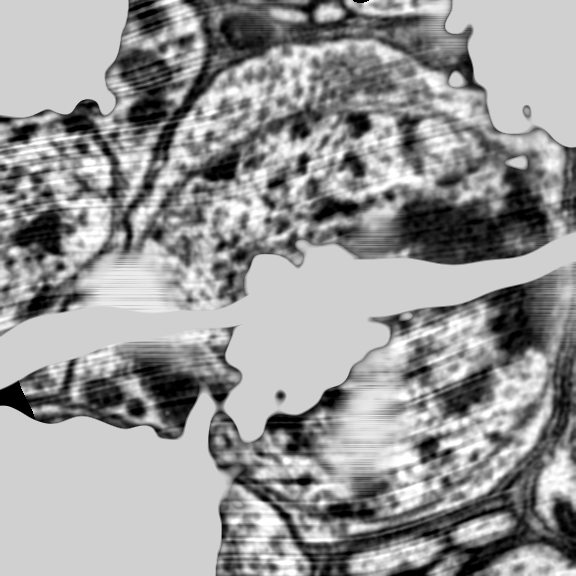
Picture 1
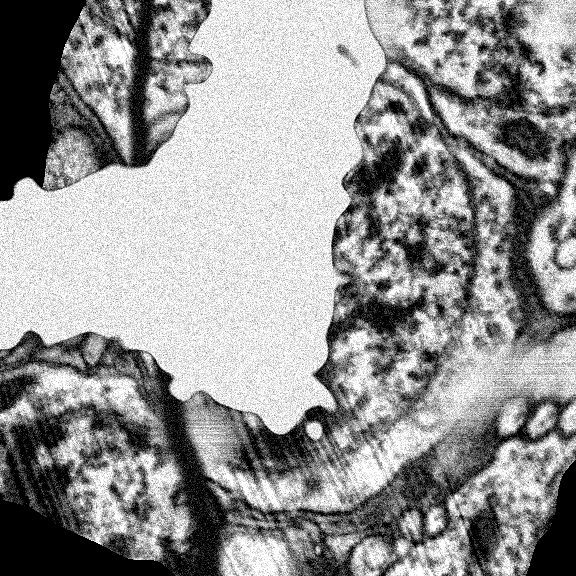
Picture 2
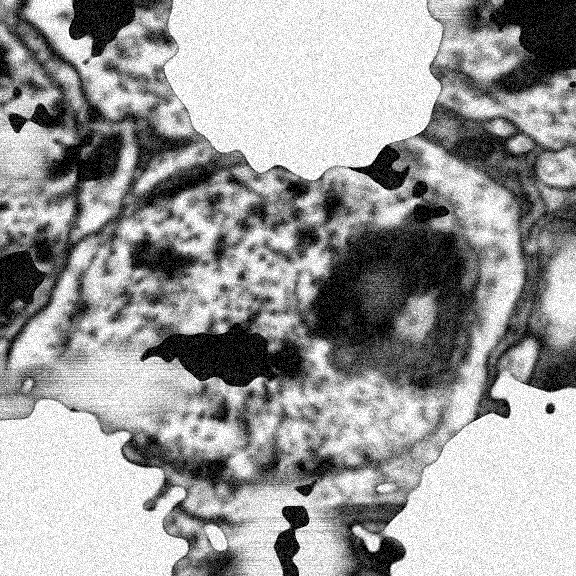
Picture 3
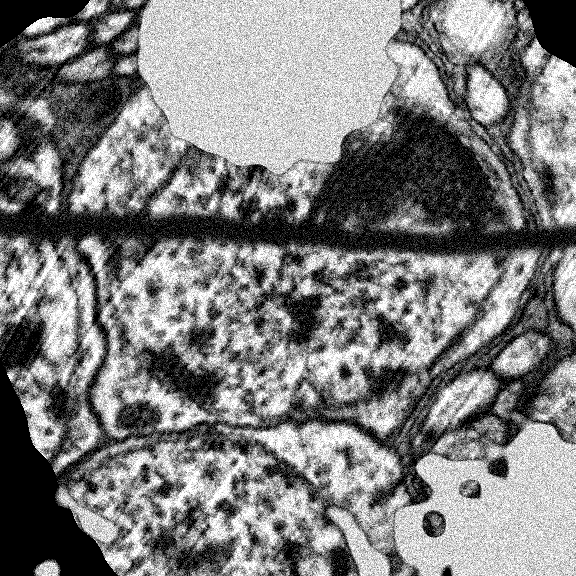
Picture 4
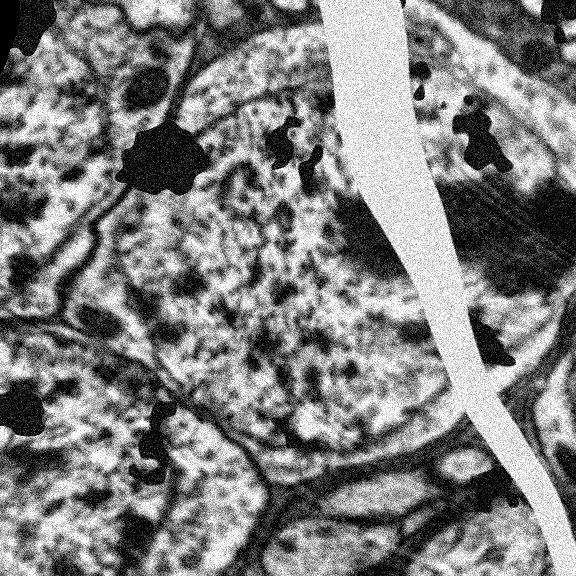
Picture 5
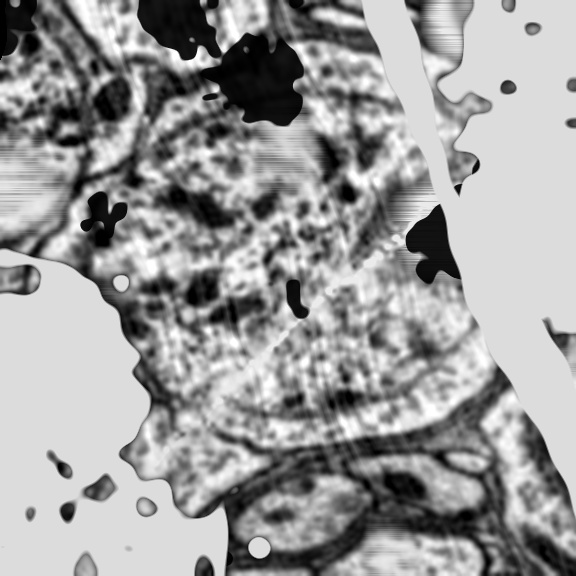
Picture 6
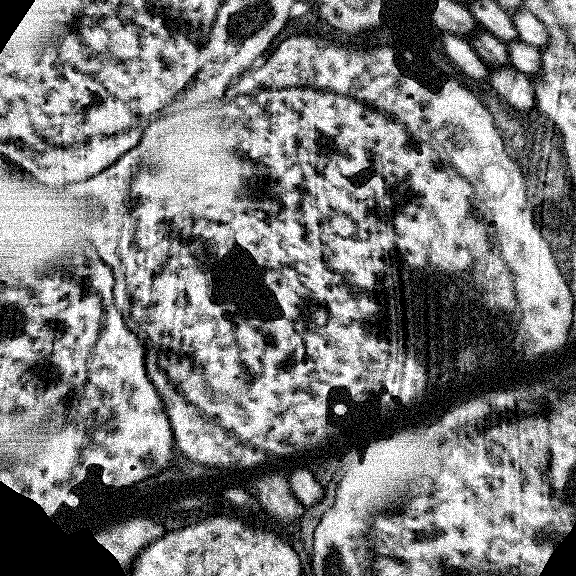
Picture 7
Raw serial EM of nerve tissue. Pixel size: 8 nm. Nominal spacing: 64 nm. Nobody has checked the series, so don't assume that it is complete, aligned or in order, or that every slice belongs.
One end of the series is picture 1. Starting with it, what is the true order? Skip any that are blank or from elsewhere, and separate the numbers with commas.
1, 4, 5, 7, 2, 6, 3

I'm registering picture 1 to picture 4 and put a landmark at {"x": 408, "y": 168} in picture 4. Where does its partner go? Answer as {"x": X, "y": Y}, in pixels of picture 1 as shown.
{"x": 488, "y": 240}

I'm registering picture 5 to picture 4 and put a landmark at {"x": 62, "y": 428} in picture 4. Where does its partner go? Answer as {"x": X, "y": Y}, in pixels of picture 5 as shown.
{"x": 17, "y": 286}

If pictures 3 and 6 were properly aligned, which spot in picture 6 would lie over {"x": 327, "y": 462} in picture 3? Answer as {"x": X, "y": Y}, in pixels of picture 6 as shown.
{"x": 347, "y": 392}

